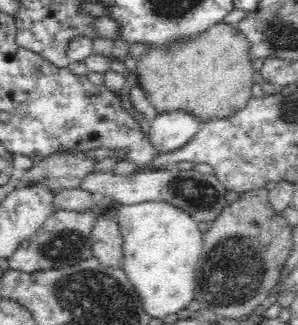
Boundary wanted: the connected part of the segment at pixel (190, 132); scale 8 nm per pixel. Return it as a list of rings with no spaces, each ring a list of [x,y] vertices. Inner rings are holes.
[[[173,110],[171,112],[161,112],[150,121],[150,129],[146,131],[150,144],[155,150],[161,153],[178,150],[184,146],[201,128],[203,120],[186,110]]]

